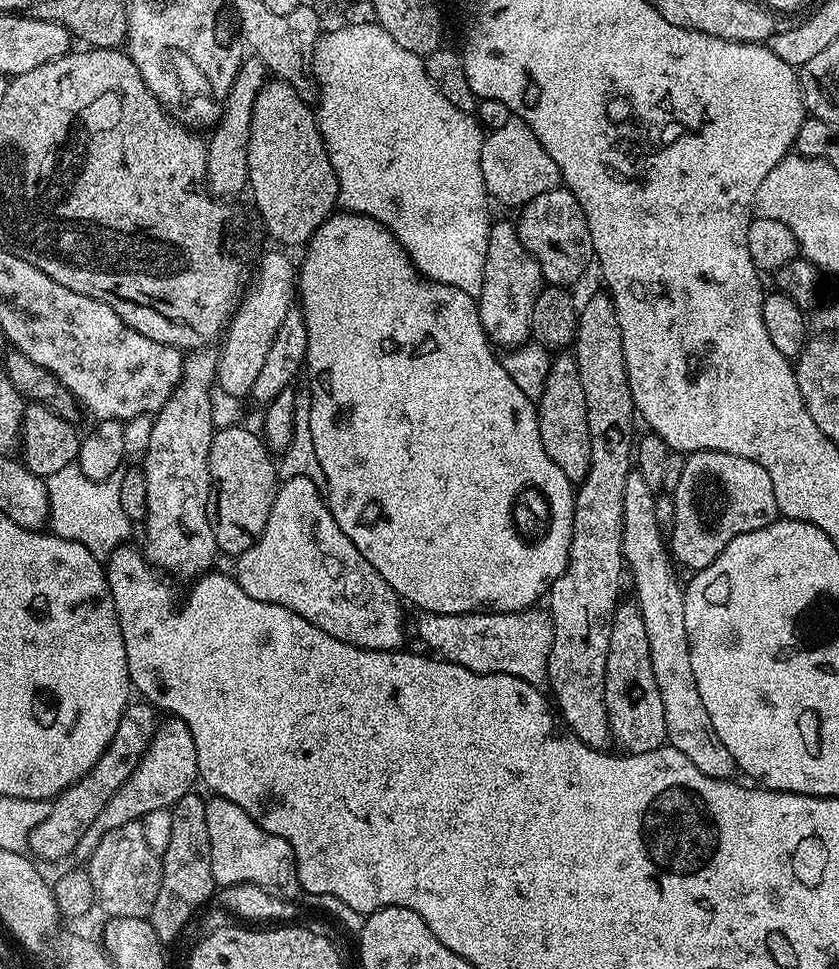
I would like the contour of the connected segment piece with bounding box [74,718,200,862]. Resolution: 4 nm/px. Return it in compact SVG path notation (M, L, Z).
M168 718L165 724L163 721L157 727L156 733L152 736L152 741L148 744L148 749L144 752L144 757L130 774L128 781L112 795L110 802L106 802L102 814L98 814L98 818L94 818L90 830L86 830L86 834L82 834L74 853L75 859L80 859L80 862L87 861L88 857L92 855L92 851L98 846L98 842L102 842L102 838L106 834L110 834L127 824L143 821L144 816L150 814L151 811L162 810L163 808L170 810L178 802L178 798L182 798L187 792L193 791L195 784L192 783L197 783L199 774L198 750L194 750L194 738L190 734L186 722L175 718Z

